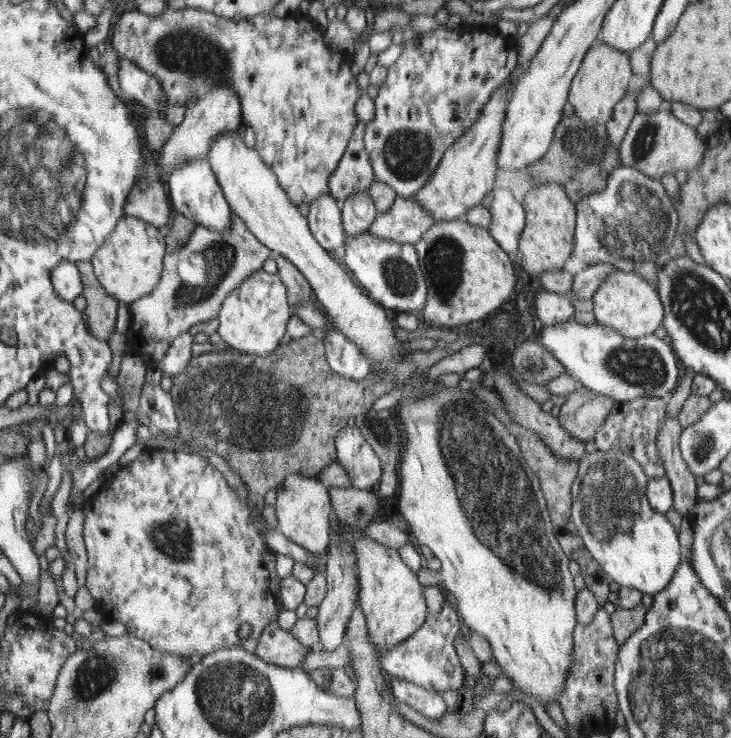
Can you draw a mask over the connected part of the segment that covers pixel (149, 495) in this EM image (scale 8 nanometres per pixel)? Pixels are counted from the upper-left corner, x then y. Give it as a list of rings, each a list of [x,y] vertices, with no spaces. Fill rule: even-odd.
[[[161,448],[145,449],[133,462],[119,467],[118,472],[105,482],[105,487],[94,503],[84,513],[84,544],[87,550],[88,573],[86,573],[86,588],[95,598],[95,610],[110,622],[121,622],[128,627],[128,634],[144,639],[161,651],[190,657],[194,654],[206,656],[215,650],[243,645],[248,652],[259,648],[263,631],[272,622],[277,623],[276,602],[278,602],[278,576],[276,576],[276,556],[268,546],[265,538],[260,535],[255,526],[253,516],[250,516],[248,504],[240,498],[226,480],[221,471],[212,466],[208,458],[188,450],[167,450]],[[247,623],[252,628],[250,640],[243,642],[235,636],[240,624]]]

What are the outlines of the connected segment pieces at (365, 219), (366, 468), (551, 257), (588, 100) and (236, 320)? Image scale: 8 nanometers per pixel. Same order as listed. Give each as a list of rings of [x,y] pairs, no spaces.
[[[369,191],[352,193],[352,196],[342,201],[342,205],[348,237],[368,231],[378,216],[378,207],[372,200]]]
[[[357,427],[342,429],[335,438],[337,462],[346,469],[354,488],[374,490],[382,477],[382,464]]]
[[[536,182],[536,188],[526,192],[524,206],[527,209],[527,228],[519,240],[518,267],[533,276],[562,269],[564,262],[575,252],[575,222],[578,220],[578,208],[571,201],[569,191],[562,184]]]
[[[599,39],[583,58],[579,72],[572,81],[568,100],[574,106],[575,114],[583,121],[588,124],[604,125],[614,116],[616,105],[626,95],[632,78],[629,53],[624,53]]]
[[[264,269],[252,273],[247,280],[244,280],[243,284],[224,300],[218,313],[220,323],[217,332],[222,341],[231,349],[244,353],[258,356],[272,355],[280,338],[284,336],[290,318],[289,298],[286,296],[284,285],[278,274],[268,273]]]

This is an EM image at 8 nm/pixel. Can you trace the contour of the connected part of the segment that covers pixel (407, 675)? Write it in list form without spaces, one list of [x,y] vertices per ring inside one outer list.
[[[438,585],[444,596],[442,610],[435,614],[428,614],[427,622],[416,630],[410,638],[400,642],[392,650],[384,652],[378,650],[380,662],[386,673],[390,676],[398,677],[402,680],[417,684],[426,690],[433,690],[437,693],[446,692],[446,690],[460,690],[464,685],[464,670],[458,662],[456,648],[454,648],[454,638],[460,631],[460,616],[456,607],[448,601],[446,585]]]

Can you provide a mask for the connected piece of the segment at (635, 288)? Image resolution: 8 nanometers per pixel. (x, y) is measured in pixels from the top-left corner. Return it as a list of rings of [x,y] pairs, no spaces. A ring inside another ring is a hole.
[[[614,270],[599,286],[593,299],[593,313],[600,325],[612,327],[625,338],[638,339],[652,334],[663,324],[664,309],[658,289],[652,283],[637,276],[634,271]]]

